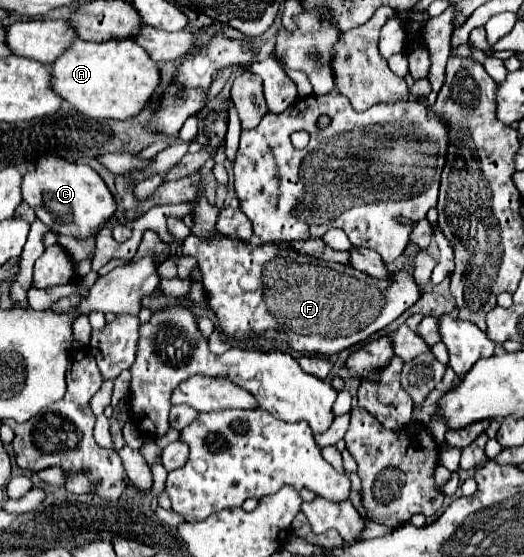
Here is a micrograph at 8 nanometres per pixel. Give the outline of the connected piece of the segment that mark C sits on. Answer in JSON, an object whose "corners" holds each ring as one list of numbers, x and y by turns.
{"corners":[[40,157,34,171,28,171,22,179,22,199,36,211,36,217,50,227,56,235,70,235,74,239,90,239,96,237,98,231,114,217,116,201,102,177,90,169,88,165,74,165,60,157]]}

